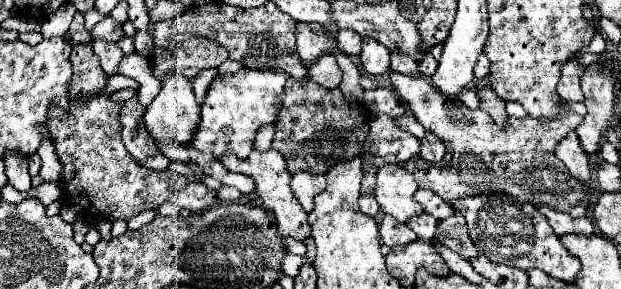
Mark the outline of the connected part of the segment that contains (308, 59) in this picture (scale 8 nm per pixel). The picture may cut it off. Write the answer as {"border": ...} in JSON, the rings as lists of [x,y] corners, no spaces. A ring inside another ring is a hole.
{"border":[[[298,23],[296,49],[298,49],[300,59],[306,65],[312,65],[320,55],[332,53],[336,49],[336,41],[332,35],[316,33],[308,23]]]}

